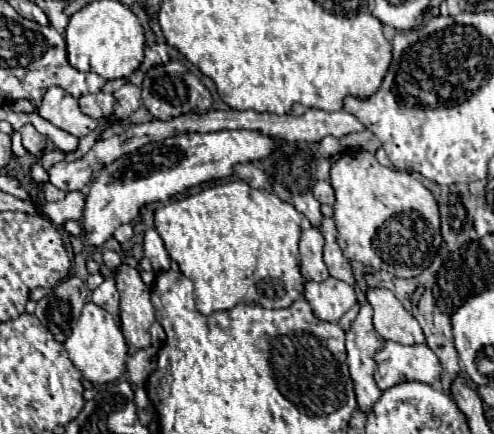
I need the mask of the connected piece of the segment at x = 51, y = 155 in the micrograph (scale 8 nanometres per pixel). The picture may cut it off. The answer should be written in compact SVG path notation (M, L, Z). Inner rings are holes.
M46 149L46 151L44 151L44 155L40 157L40 165L42 165L44 169L52 167L52 165L54 165L54 163L58 163L58 161L64 161L64 153L62 153L62 151L58 151L58 149Z

